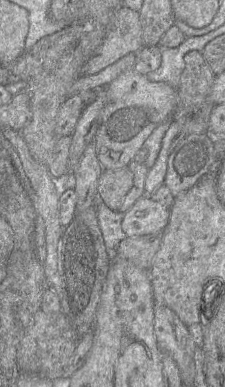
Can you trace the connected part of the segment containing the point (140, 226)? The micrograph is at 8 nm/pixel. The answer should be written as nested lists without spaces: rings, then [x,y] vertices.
[[[144,195],[124,213],[121,228],[127,237],[156,234],[163,232],[169,217],[168,207],[153,200],[150,195]]]

